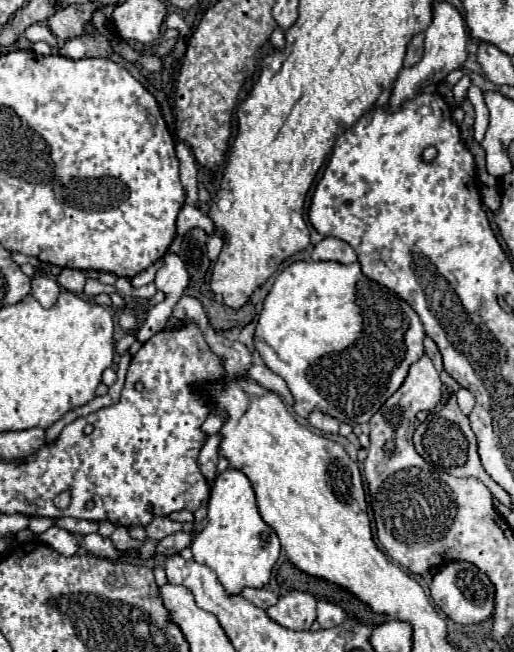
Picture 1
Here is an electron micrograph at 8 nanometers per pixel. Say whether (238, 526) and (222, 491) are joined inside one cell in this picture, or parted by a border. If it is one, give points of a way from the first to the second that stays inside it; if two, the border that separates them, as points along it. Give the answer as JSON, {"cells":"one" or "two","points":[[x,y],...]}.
{"cells":"one","points":[[230,505]]}

